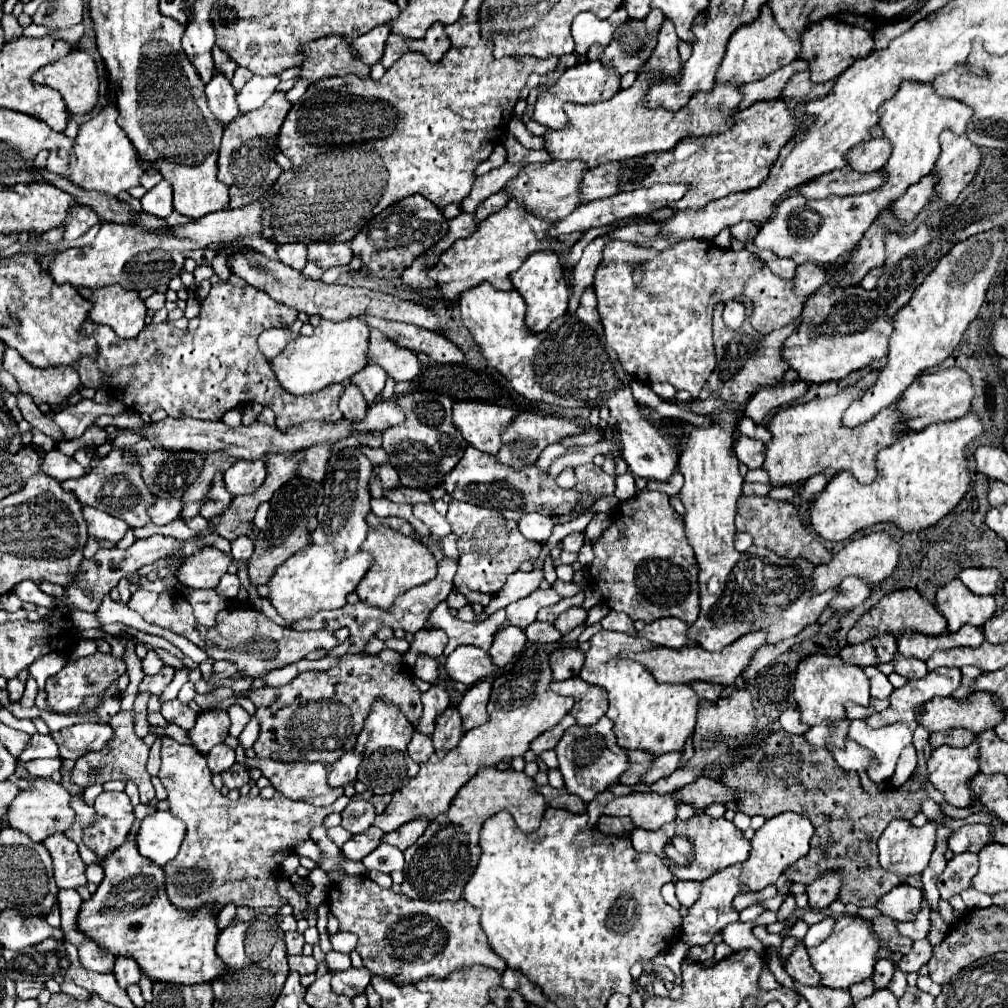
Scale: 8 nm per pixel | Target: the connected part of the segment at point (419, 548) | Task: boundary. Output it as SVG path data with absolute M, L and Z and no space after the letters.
M371 528L367 534L367 540L363 542L361 550L373 554L375 562L371 566L371 572L363 576L363 582L357 586L357 596L361 602L377 606L381 610L387 610L393 606L397 596L405 594L413 586L425 584L437 576L437 560L427 550L427 546L411 536L403 536L391 528Z

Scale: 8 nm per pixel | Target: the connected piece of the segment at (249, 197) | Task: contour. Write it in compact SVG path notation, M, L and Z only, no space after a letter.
M277 90L261 108L251 110L247 114L239 114L233 122L225 126L219 160L217 160L219 166L217 178L229 186L231 208L239 208L259 200L265 192L273 188L273 184L281 176L283 168L275 162L275 156L279 154L277 136L289 110L291 110L291 102L287 100L285 92Z

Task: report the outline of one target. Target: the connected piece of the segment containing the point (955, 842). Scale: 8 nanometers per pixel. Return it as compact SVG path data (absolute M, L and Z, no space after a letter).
M969 824L969 826L961 826L951 838L951 852L959 854L959 852L979 852L983 846L987 846L989 842L993 842L993 834L987 826L983 824Z

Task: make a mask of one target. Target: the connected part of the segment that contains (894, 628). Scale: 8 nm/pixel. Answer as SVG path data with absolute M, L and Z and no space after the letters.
M897 590L897 592L891 592L887 596L881 598L881 602L871 608L847 634L847 642L849 644L861 644L877 634L883 634L883 632L889 632L889 634L895 634L899 636L903 630L913 630L913 632L921 632L921 634L927 634L927 636L939 636L943 634L947 628L947 620L943 618L943 614L939 614L919 592L915 590Z

